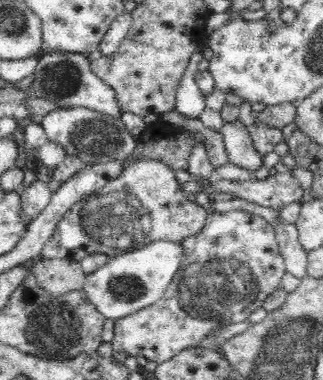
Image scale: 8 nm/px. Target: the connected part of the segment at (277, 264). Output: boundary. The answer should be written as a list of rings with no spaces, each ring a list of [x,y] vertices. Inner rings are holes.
[[[236,209],[210,214],[203,230],[180,244],[183,261],[163,298],[138,313],[115,321],[111,342],[113,352],[122,352],[127,357],[142,356],[161,364],[182,350],[199,346],[209,333],[231,323],[247,321],[252,312],[261,308],[273,293],[283,287],[281,280],[286,273],[286,264],[277,243],[277,234],[274,226],[270,226],[261,216]]]

